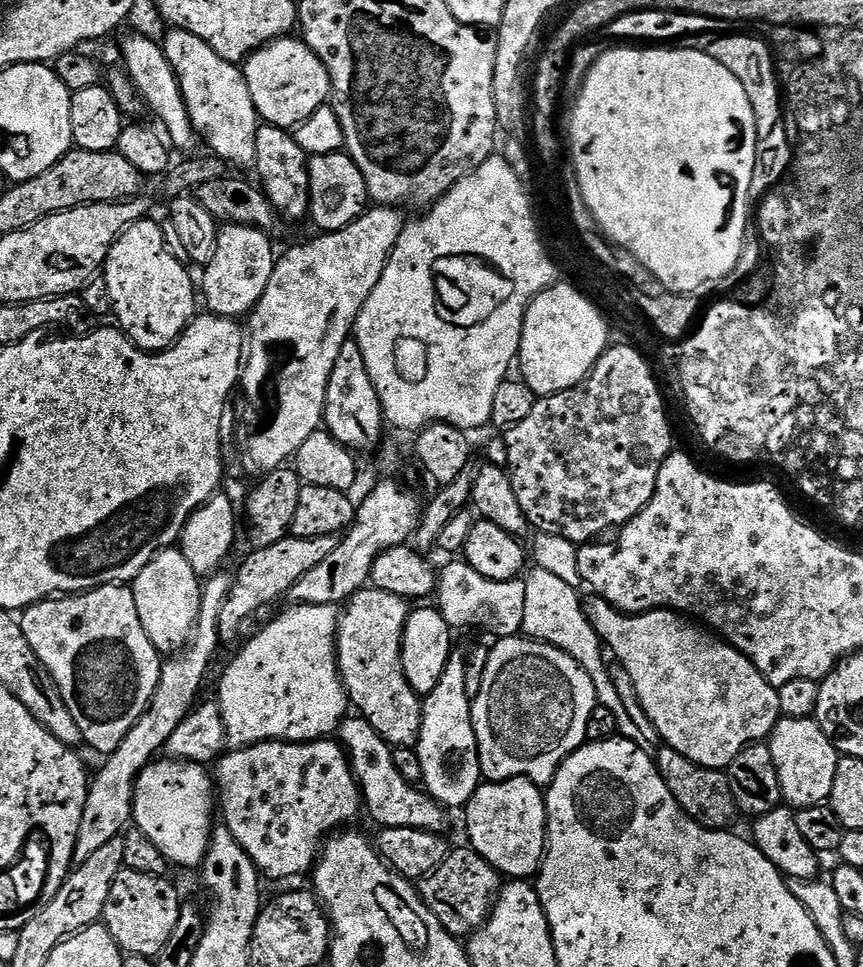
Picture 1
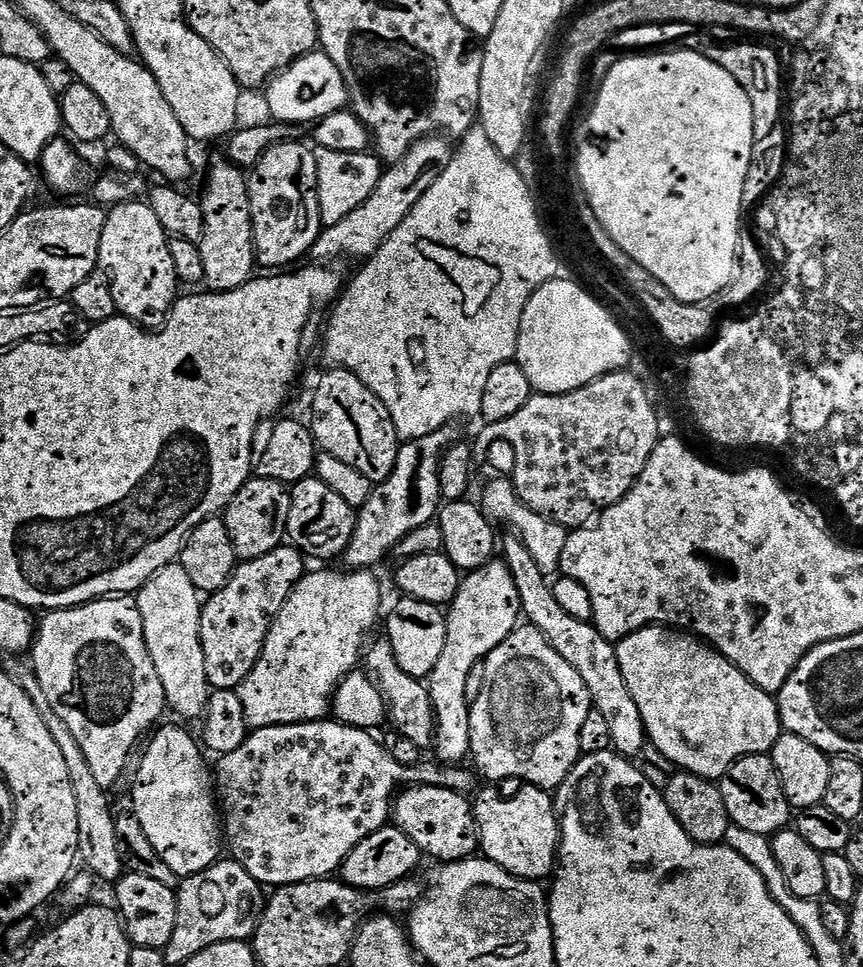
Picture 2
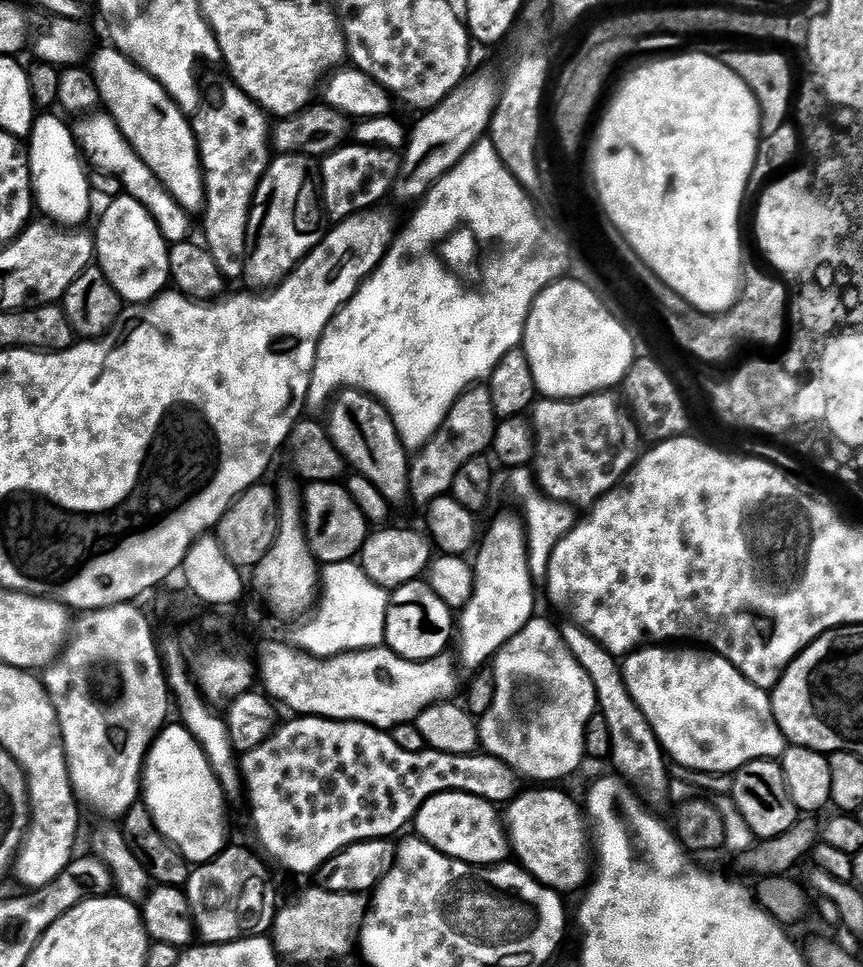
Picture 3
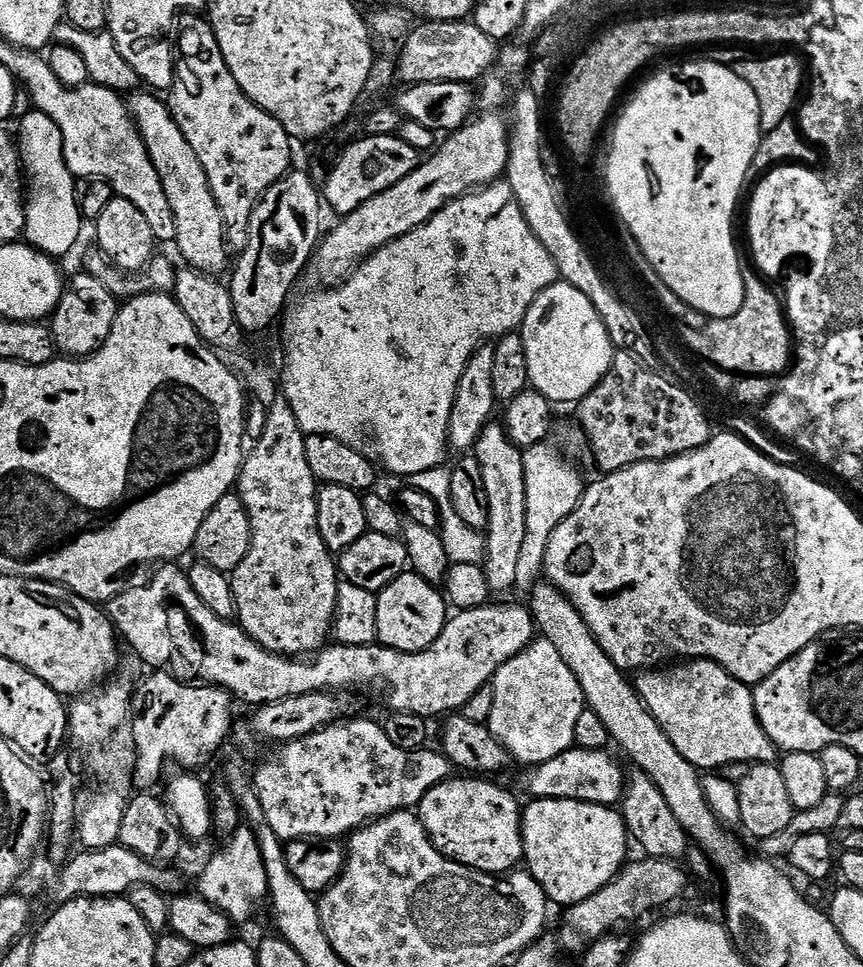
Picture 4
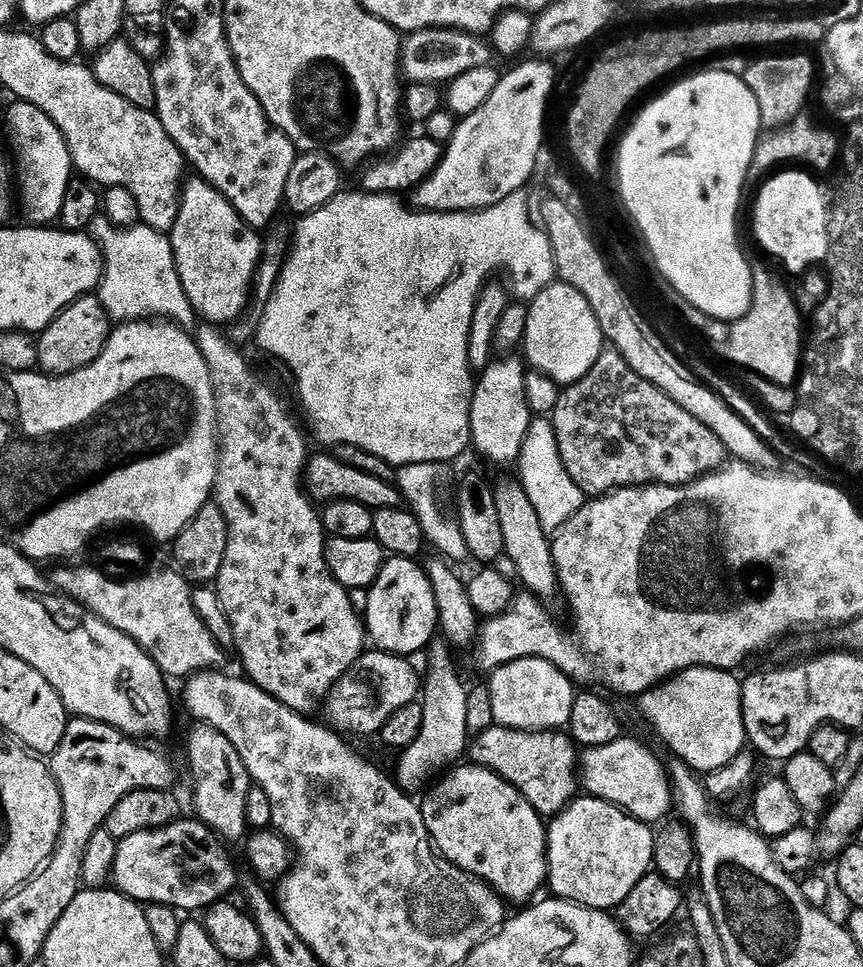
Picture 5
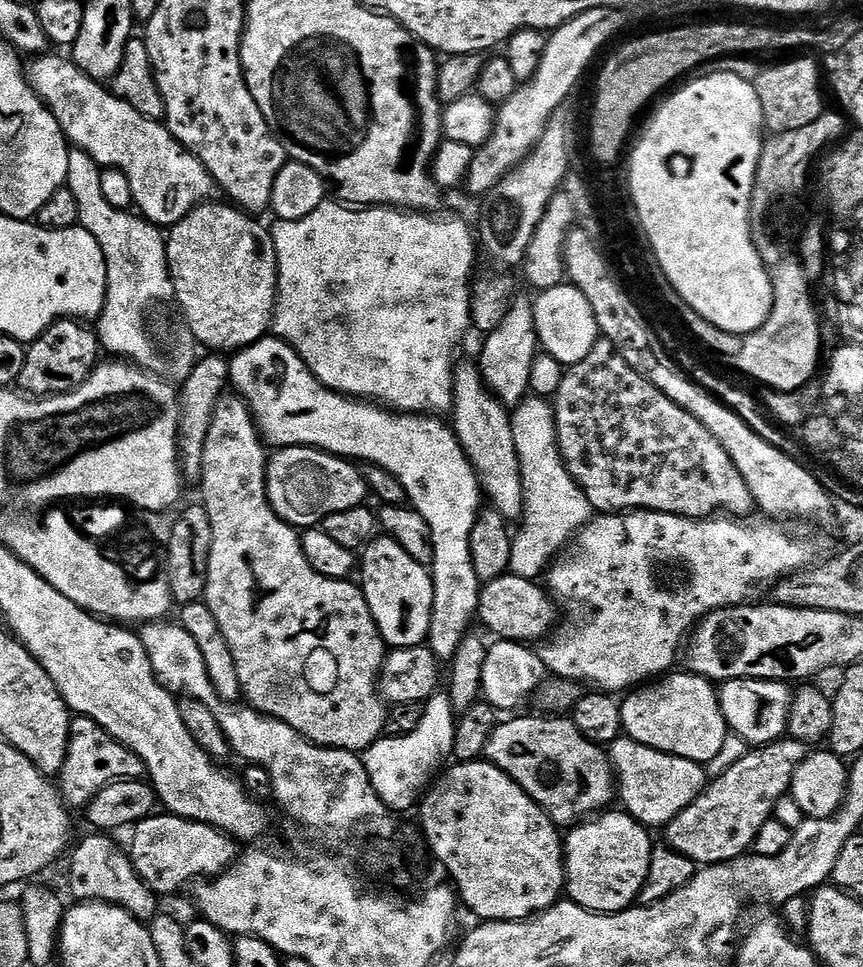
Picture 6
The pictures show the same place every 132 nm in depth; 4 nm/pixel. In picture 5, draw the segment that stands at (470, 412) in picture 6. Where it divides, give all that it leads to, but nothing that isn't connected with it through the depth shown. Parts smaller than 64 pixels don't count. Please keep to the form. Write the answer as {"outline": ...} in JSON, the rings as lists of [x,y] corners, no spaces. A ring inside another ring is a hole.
{"outline":[[[521,483],[495,485],[494,495],[498,506],[498,518],[502,522],[504,554],[508,555],[517,567],[516,580],[524,583],[521,585],[541,602],[549,602],[548,600],[558,596],[556,567],[549,533],[544,530]]]}

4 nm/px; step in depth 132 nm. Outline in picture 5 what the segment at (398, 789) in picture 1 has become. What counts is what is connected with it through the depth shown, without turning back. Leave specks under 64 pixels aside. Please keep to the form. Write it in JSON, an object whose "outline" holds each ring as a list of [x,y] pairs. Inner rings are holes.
{"outline":[[[469,763],[468,768],[460,767],[453,767],[447,775],[437,779],[427,789],[428,797],[422,800],[422,811],[428,835],[432,837],[436,851],[445,860],[458,866],[469,876],[489,884],[501,900],[509,905],[527,905],[533,899],[531,896],[540,887],[545,887],[548,878],[548,830],[545,821],[534,810],[534,806],[530,806],[530,802],[522,798],[517,788],[510,786],[489,768],[480,768],[474,763]]]}

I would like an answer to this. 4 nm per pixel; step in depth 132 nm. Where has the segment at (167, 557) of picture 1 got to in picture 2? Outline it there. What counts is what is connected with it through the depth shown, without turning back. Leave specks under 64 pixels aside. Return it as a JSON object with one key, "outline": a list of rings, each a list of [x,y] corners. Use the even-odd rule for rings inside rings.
{"outline":[[[173,562],[155,572],[135,593],[136,608],[142,614],[142,630],[146,638],[146,650],[150,650],[150,662],[154,662],[154,670],[158,670],[158,678],[162,682],[164,698],[169,709],[172,708],[184,720],[199,721],[208,710],[210,685],[206,678],[206,654],[202,646],[200,631],[202,630],[202,593],[190,582],[190,574],[179,562]]]}

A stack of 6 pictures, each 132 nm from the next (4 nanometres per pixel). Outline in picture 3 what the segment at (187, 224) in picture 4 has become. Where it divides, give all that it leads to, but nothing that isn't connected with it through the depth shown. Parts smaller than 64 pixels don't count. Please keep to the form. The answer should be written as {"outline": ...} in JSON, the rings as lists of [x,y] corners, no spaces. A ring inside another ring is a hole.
{"outline":[[[107,46],[96,56],[96,61],[90,64],[90,71],[96,78],[96,85],[100,91],[100,104],[105,108],[107,115],[112,117],[113,122],[118,126],[118,130],[122,130],[122,134],[126,138],[126,142],[130,142],[134,146],[134,150],[138,154],[138,158],[142,158],[142,162],[146,162],[146,166],[150,166],[150,170],[154,170],[154,174],[158,178],[158,182],[162,182],[166,186],[166,190],[174,198],[174,202],[178,206],[182,206],[182,210],[186,210],[189,214],[200,214],[204,211],[204,170],[200,167],[200,151],[196,145],[196,135],[192,133],[192,121],[180,109],[174,101],[172,101],[172,96],[167,92],[162,85],[153,78],[148,72],[143,72],[141,68],[128,56],[123,56],[120,51],[114,46]]]}

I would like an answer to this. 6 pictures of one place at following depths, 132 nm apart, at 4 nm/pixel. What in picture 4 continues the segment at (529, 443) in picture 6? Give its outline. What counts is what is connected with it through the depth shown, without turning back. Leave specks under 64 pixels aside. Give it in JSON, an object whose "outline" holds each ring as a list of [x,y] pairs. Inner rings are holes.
{"outline":[[[544,441],[523,451],[523,472],[526,474],[526,542],[525,549],[542,550],[549,544],[554,530],[580,504],[586,487],[577,472],[561,452],[561,449],[551,441]]]}

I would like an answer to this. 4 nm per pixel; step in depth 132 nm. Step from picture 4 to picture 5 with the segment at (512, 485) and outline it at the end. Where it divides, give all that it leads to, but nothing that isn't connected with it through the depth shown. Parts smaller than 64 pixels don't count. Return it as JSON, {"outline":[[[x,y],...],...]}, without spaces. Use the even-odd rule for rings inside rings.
{"outline":[[[508,358],[493,359],[475,381],[470,410],[471,447],[492,464],[512,466],[517,463],[534,417],[526,402],[525,361],[504,359]]]}

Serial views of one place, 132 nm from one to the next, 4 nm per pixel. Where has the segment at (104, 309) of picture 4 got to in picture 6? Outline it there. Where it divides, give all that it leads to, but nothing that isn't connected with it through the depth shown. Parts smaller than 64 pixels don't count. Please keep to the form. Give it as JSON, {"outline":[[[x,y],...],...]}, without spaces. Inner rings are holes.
{"outline":[[[76,318],[55,320],[39,338],[27,345],[19,387],[36,398],[71,392],[76,385],[84,383],[91,376],[98,364],[96,355],[101,355],[101,352],[97,333],[87,323]]]}

